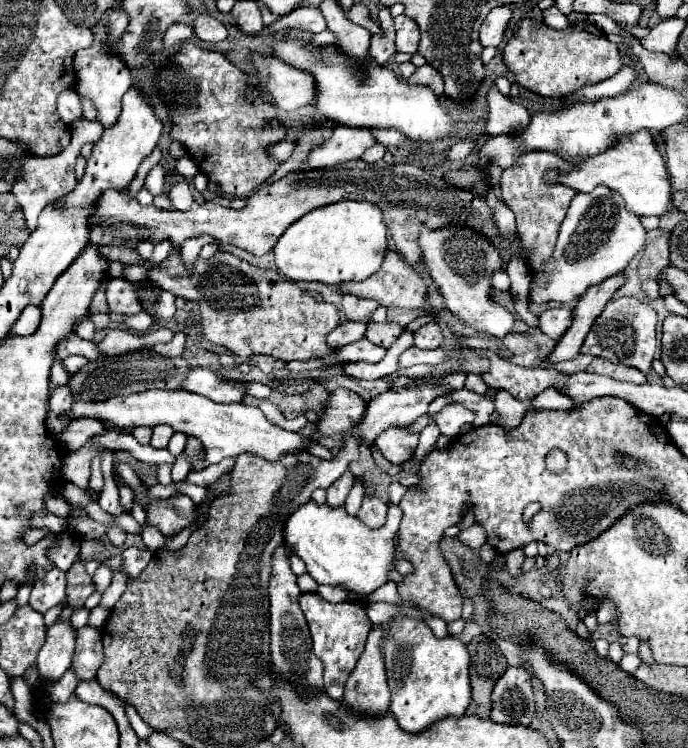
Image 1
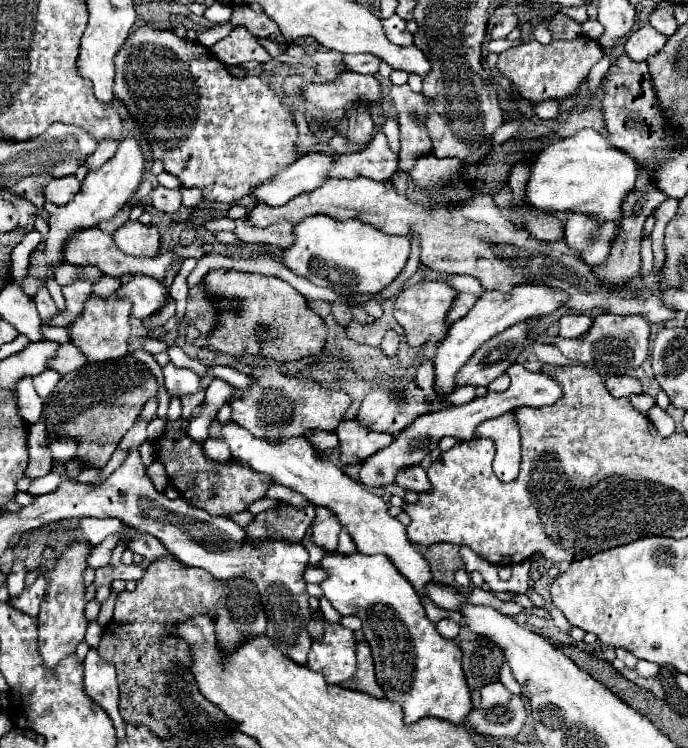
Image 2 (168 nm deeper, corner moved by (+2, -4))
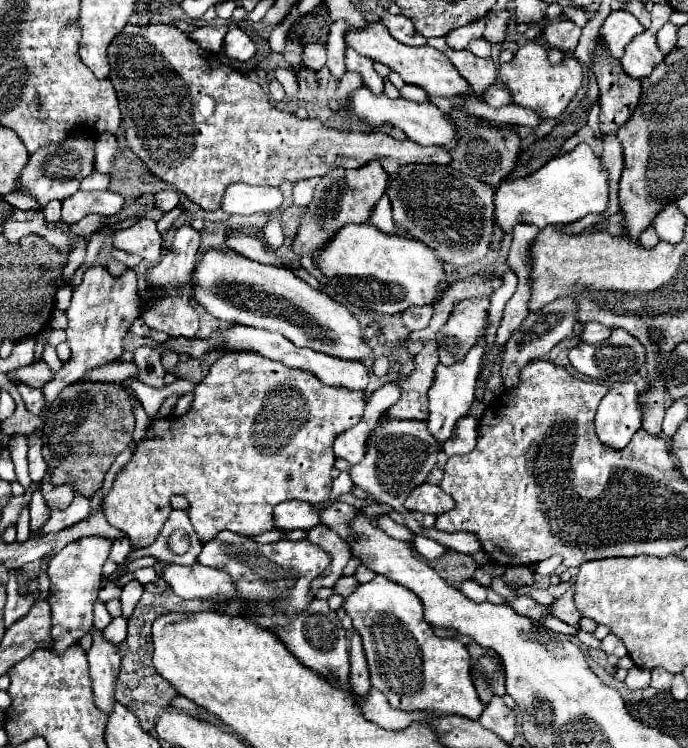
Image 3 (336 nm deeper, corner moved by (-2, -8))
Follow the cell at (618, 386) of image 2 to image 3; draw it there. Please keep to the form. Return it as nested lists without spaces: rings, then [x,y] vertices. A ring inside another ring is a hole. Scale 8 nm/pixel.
[[[633,382],[613,386],[601,400],[595,416],[595,430],[603,444],[625,448],[633,434],[641,428],[639,392]]]

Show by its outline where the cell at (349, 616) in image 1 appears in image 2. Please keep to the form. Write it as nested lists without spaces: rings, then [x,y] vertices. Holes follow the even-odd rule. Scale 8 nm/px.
[[[325,622],[325,636],[321,642],[313,642],[307,666],[321,672],[329,684],[341,684],[355,674],[355,644],[351,630]]]

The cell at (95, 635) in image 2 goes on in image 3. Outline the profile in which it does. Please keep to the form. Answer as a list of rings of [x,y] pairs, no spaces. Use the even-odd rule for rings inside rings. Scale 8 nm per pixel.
[[[97,600],[97,604],[95,604],[95,628],[97,630],[103,630],[109,622],[111,622],[111,614],[107,612],[105,604]]]

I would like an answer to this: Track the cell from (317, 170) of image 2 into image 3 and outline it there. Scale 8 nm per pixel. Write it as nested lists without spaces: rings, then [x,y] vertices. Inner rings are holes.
[[[233,184],[225,190],[221,208],[227,214],[271,214],[283,208],[283,194],[279,186],[263,188],[249,184]]]

